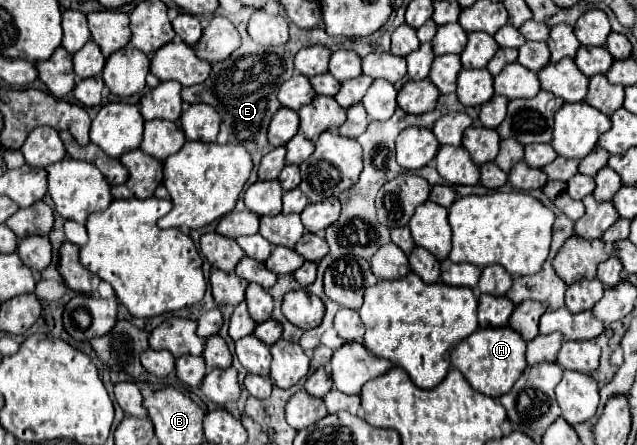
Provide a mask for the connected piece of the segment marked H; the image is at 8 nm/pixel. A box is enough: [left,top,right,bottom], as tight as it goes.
[451,327,527,399]

